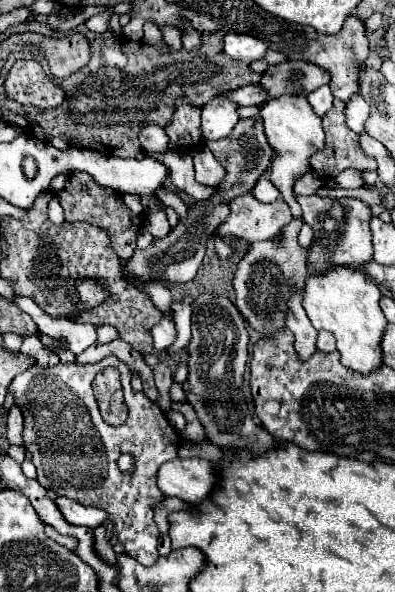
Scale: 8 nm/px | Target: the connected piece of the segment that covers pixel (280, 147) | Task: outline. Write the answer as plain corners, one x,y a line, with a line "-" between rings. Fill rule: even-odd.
281,96
263,106
263,124
267,140
277,154
269,168
269,180
281,192
281,198
291,204
295,200
295,182
311,170
309,158
323,148
325,134
321,128
321,118
311,110
305,96

